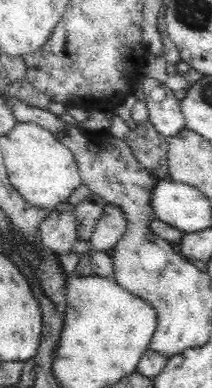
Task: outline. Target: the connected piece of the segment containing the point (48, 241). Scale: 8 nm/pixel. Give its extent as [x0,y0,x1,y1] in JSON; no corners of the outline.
[38,211,76,256]

